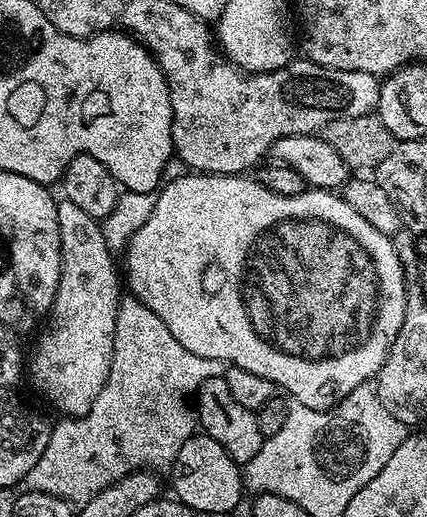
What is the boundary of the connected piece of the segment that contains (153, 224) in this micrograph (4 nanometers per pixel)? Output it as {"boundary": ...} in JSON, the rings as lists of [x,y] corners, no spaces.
{"boundary":[[[186,172],[181,178],[169,179],[157,191],[157,195],[156,208],[152,208],[148,220],[140,224],[126,245],[124,282],[130,285],[129,293],[133,297],[152,308],[152,312],[164,320],[168,332],[172,332],[172,336],[176,336],[176,340],[180,340],[188,352],[196,352],[196,356],[220,360],[231,366],[248,368],[248,372],[264,376],[264,380],[271,382],[279,391],[287,390],[282,392],[294,402],[313,410],[331,410],[352,391],[367,385],[377,375],[404,324],[408,297],[406,274],[402,271],[403,259],[394,247],[393,237],[382,235],[356,212],[352,204],[329,189],[307,188],[300,196],[280,196],[276,192],[268,192],[268,188],[250,176]]]}

